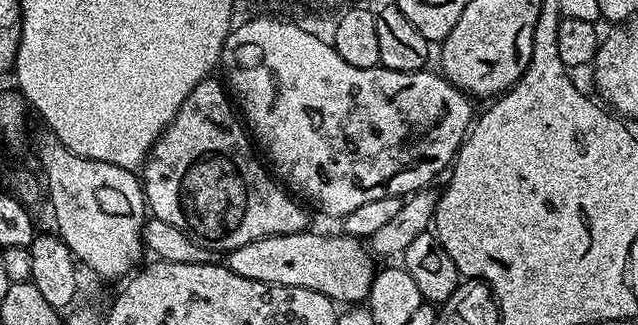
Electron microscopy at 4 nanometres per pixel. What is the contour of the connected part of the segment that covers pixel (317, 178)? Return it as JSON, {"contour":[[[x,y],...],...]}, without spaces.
{"contour":[[[251,18],[248,22],[241,23],[240,26],[238,23],[228,34],[223,45],[222,70],[226,89],[241,111],[242,121],[245,123],[250,137],[254,139],[262,153],[263,150],[267,153],[268,160],[266,159],[266,161],[269,163],[270,169],[277,175],[278,181],[292,195],[298,196],[300,199],[308,198],[321,213],[328,214],[335,220],[342,220],[349,212],[353,212],[353,208],[361,208],[361,204],[369,204],[369,200],[410,196],[417,190],[430,187],[431,181],[442,170],[444,173],[454,162],[459,145],[463,143],[463,139],[467,137],[467,131],[473,125],[472,99],[464,90],[458,90],[448,78],[443,77],[442,73],[435,71],[434,74],[431,68],[413,72],[397,72],[396,70],[386,70],[381,65],[373,68],[353,68],[353,64],[345,64],[345,60],[341,60],[341,56],[337,56],[335,47],[326,37],[318,38],[317,35],[310,34],[305,27],[298,26],[295,22],[286,22],[283,18]]]}

